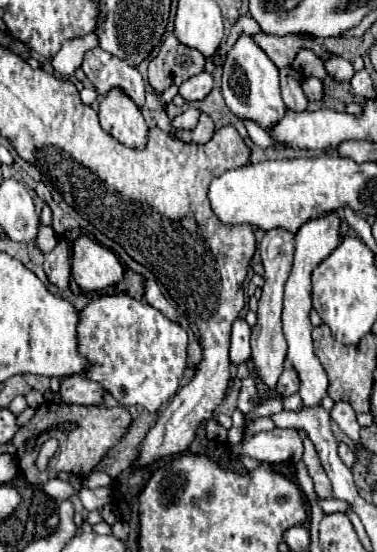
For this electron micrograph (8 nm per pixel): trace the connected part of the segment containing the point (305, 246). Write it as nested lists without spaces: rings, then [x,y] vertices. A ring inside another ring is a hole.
[[[328,213],[324,217],[310,219],[304,223],[296,233],[296,253],[294,253],[294,265],[290,271],[290,277],[286,281],[286,293],[284,293],[284,311],[282,311],[282,329],[288,341],[288,361],[298,371],[300,377],[300,397],[304,401],[304,407],[320,407],[322,399],[328,395],[328,379],[326,371],[320,365],[318,357],[312,349],[312,323],[310,323],[310,311],[312,311],[312,271],[318,263],[322,263],[340,243],[340,215]]]

